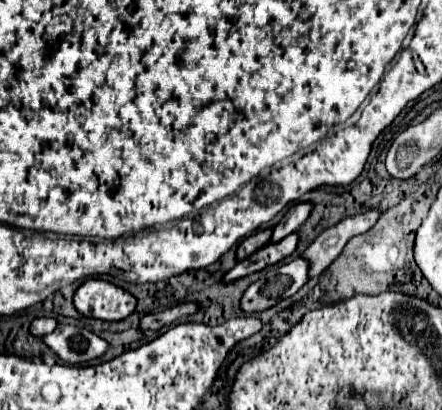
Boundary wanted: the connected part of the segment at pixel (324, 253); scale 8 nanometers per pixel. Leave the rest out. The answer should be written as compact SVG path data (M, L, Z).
M369 209L365 213L345 217L333 227L327 227L303 253L303 257L311 259L311 273L309 275L315 277L323 269L327 269L337 259L337 255L343 251L345 243L351 237L369 231L375 225L375 221L379 219L379 215L381 215L379 209Z

